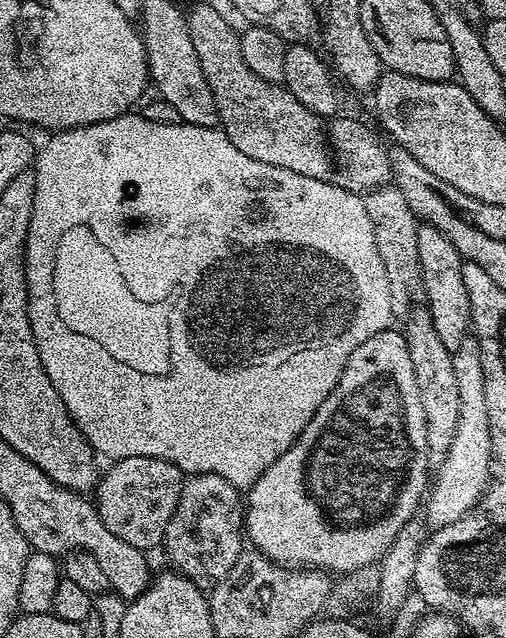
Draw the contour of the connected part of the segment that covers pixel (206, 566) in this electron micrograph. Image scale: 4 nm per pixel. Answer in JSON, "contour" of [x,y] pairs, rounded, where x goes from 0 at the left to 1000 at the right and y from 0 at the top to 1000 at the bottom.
{"contour":[[[421,740],[374,745],[362,754],[350,796],[328,824],[320,859],[340,876],[338,889],[397,925],[433,915],[486,859],[486,796],[476,773],[447,749]]]}

